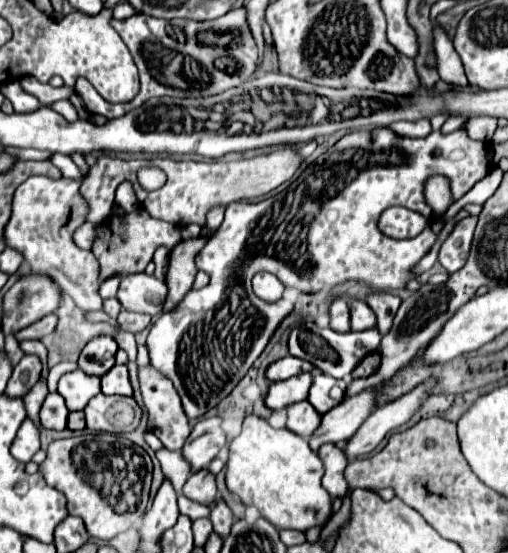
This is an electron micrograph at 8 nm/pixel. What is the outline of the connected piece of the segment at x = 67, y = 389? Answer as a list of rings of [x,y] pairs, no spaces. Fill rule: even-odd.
[[[80,368],[64,374],[58,382],[58,394],[64,396],[66,408],[70,412],[84,410],[90,398],[94,398],[100,392],[100,378],[88,376]]]

